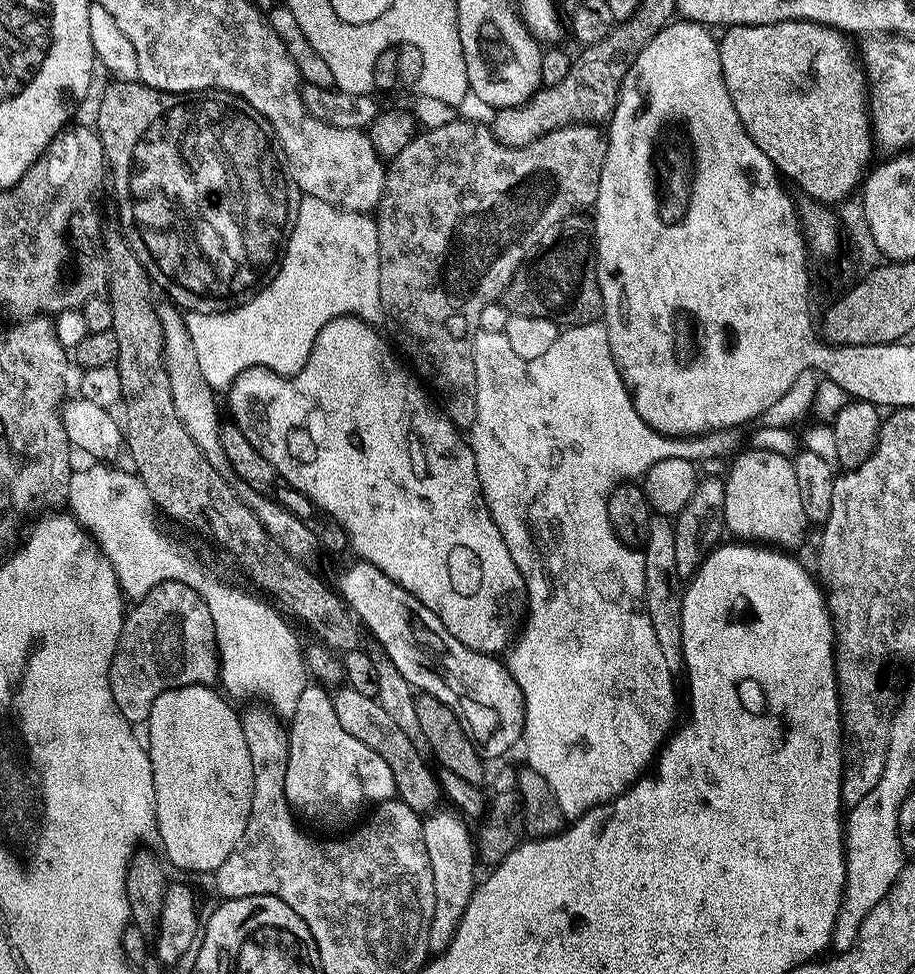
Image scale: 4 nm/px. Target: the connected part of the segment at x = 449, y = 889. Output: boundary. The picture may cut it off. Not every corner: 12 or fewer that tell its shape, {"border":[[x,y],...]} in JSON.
{"border":[[423,817],[434,874],[428,951],[450,946],[478,883],[465,817]]}

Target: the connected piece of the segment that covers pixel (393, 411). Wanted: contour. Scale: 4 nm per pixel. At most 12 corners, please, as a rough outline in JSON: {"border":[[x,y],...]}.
{"border":[[369,321],[231,423],[470,650],[524,577],[471,443]]}

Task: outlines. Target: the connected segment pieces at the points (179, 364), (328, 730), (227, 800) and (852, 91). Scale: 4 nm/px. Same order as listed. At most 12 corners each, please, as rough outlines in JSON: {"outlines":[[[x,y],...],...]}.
{"outlines":[[[161,309],[161,357],[176,417],[208,464],[230,465],[183,313]],[[308,682],[286,728],[284,799],[347,829],[394,774]],[[207,684],[148,711],[155,831],[184,872],[242,838],[241,717]],[[734,26],[730,102],[817,205],[861,187],[870,88],[839,28]]]}

